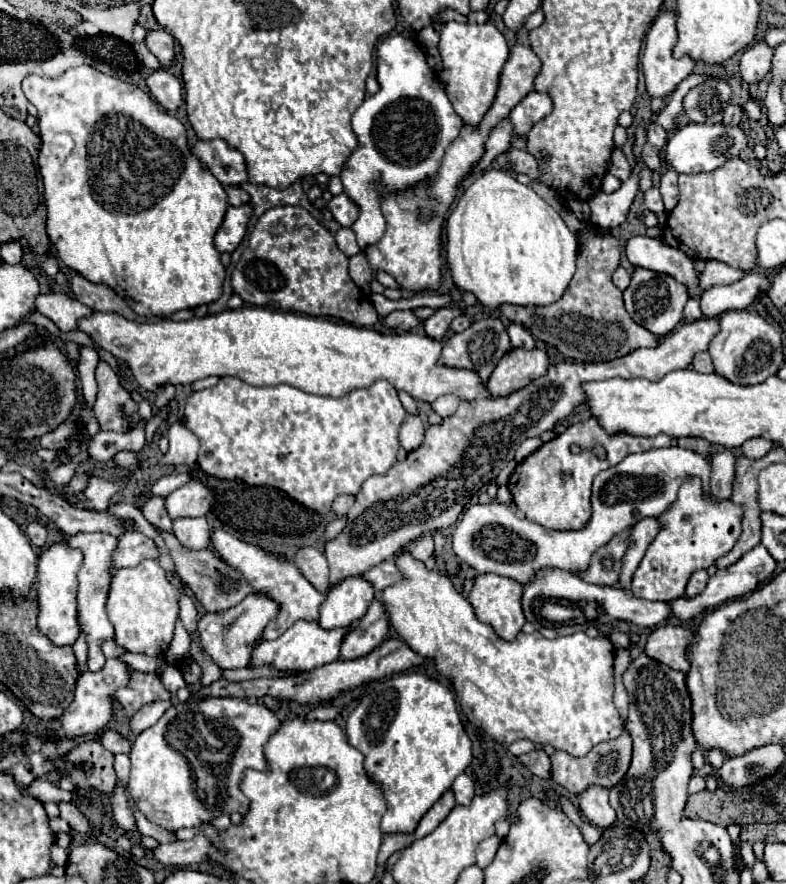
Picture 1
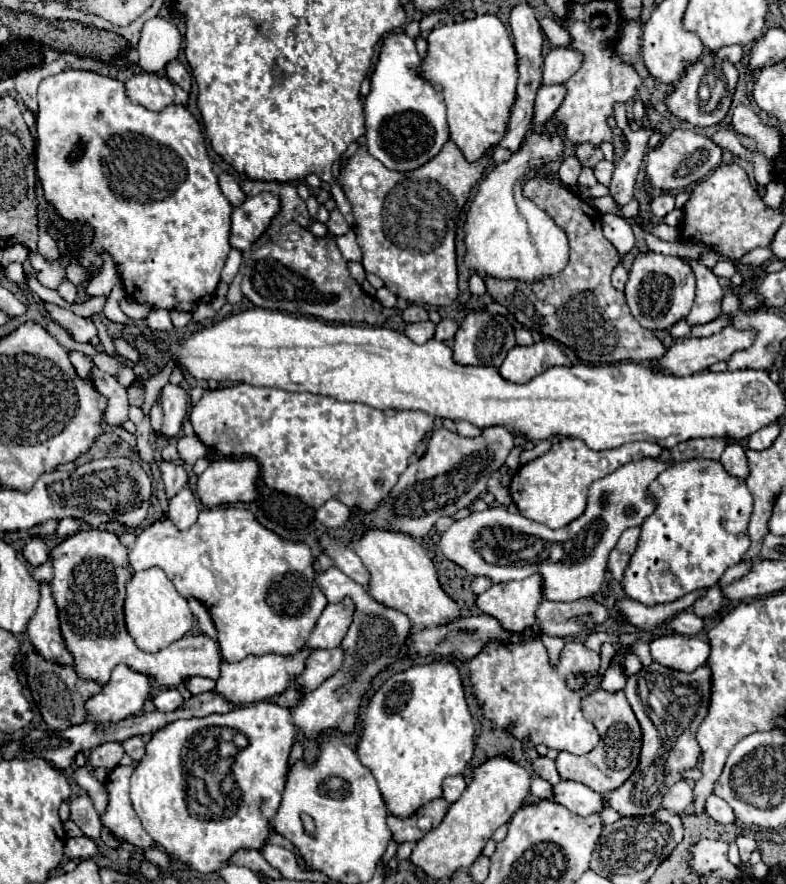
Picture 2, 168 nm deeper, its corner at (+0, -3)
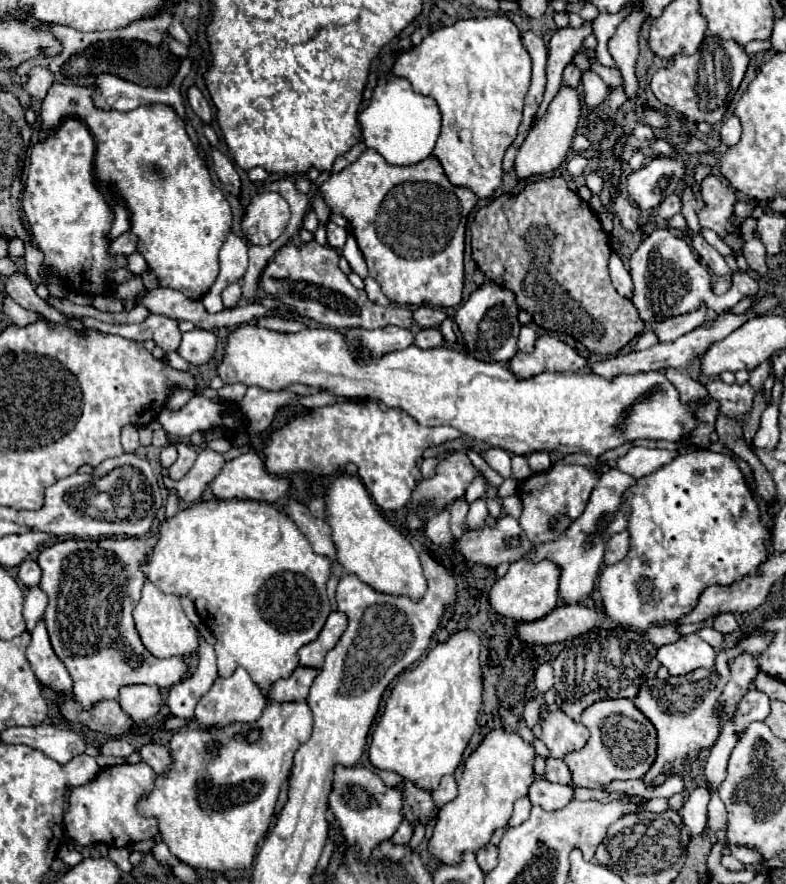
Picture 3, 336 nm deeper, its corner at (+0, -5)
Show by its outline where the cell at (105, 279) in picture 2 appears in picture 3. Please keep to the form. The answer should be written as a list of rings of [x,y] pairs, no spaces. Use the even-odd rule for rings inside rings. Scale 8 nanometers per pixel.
[[[129,232],[121,234],[111,246],[109,246],[109,256],[129,256],[135,252],[135,242],[137,238]]]

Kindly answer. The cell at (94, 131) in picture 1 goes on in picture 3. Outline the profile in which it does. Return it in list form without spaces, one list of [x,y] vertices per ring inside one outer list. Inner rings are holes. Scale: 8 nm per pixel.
[[[53,84],[41,106],[41,128],[45,132],[57,128],[65,118],[79,118],[95,138],[97,158],[95,176],[99,186],[119,198],[127,210],[131,228],[137,236],[137,252],[143,254],[147,270],[157,276],[161,288],[171,288],[191,300],[201,300],[219,276],[219,250],[231,232],[231,206],[223,192],[215,186],[199,146],[189,138],[185,122],[167,104],[139,106],[131,112],[103,110],[93,102],[95,88],[77,84]]]

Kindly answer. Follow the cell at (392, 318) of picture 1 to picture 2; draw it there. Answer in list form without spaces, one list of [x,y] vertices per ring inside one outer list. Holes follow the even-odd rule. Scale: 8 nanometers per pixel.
[[[411,304],[407,310],[403,310],[403,320],[407,322],[407,324],[411,324],[411,322],[423,322],[423,320],[427,320],[429,316],[427,316],[427,310],[423,308],[423,306],[415,306],[415,304]]]

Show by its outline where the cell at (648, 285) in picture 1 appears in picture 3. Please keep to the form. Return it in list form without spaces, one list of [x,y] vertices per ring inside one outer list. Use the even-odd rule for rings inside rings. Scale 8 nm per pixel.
[[[655,230],[651,236],[647,236],[633,252],[629,266],[633,278],[631,302],[635,304],[643,322],[659,322],[693,312],[701,302],[707,302],[715,314],[721,314],[723,310],[733,308],[743,296],[757,294],[759,290],[757,280],[749,272],[741,272],[735,274],[735,282],[731,284],[731,290],[727,290],[727,296],[715,296],[711,292],[711,276],[707,268],[697,260],[697,254],[691,252],[687,242],[669,230]]]

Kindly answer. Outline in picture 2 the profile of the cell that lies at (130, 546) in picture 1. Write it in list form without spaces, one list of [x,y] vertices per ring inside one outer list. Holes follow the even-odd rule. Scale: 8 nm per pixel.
[[[203,508],[197,516],[197,522],[187,530],[179,530],[169,518],[165,518],[163,522],[155,520],[139,532],[135,546],[129,550],[129,564],[133,572],[141,572],[153,566],[161,568],[183,598],[191,596],[201,602],[211,614],[211,620],[219,634],[221,656],[227,662],[239,662],[245,656],[297,654],[299,650],[303,650],[317,618],[327,606],[327,598],[315,582],[317,570],[313,568],[311,548],[305,542],[281,538],[277,532],[257,522],[255,514],[245,508]],[[273,582],[275,596],[269,596]]]

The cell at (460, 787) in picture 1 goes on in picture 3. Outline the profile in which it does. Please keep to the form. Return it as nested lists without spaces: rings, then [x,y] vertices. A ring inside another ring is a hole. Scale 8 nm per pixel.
[[[443,776],[441,786],[439,786],[435,792],[431,792],[431,796],[433,796],[433,800],[435,800],[435,804],[437,804],[439,808],[441,808],[443,804],[451,802],[451,800],[457,796],[457,780],[455,780],[453,776]]]

